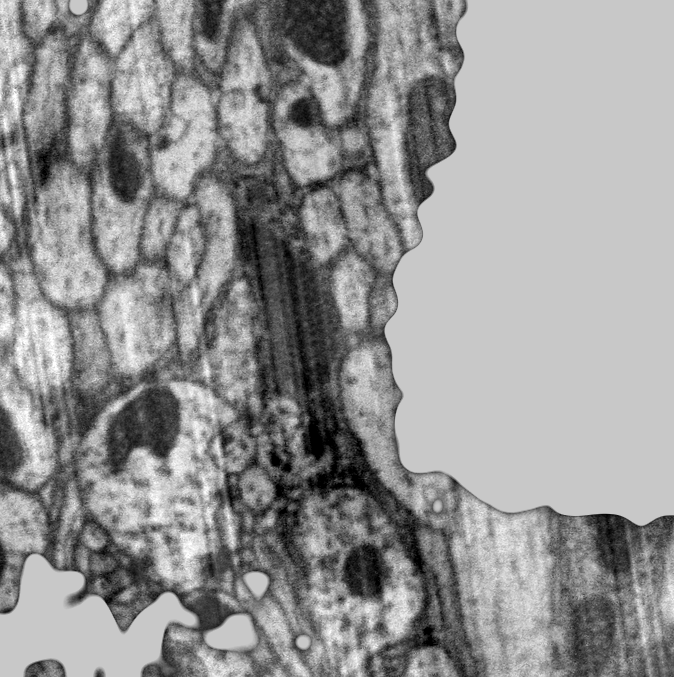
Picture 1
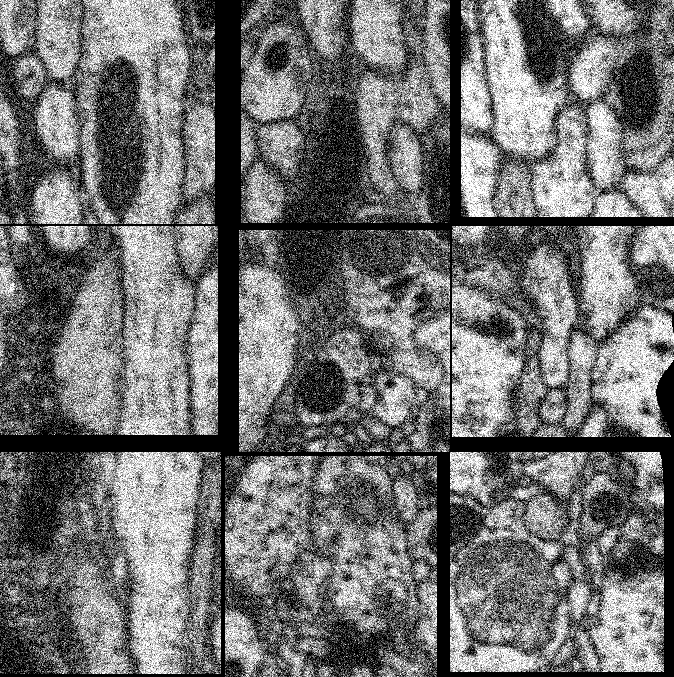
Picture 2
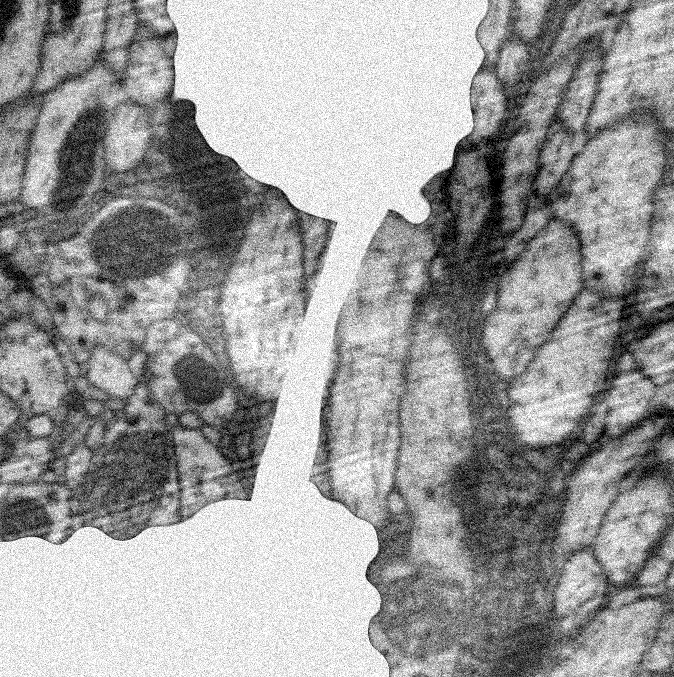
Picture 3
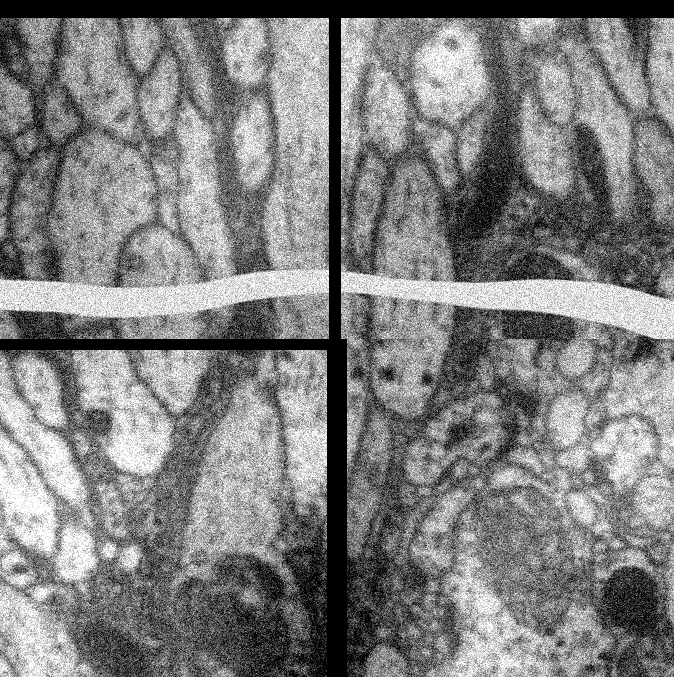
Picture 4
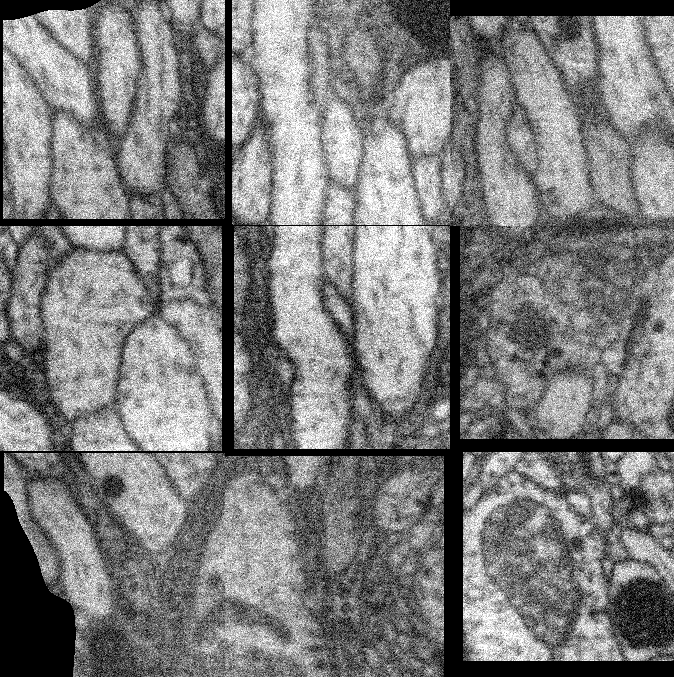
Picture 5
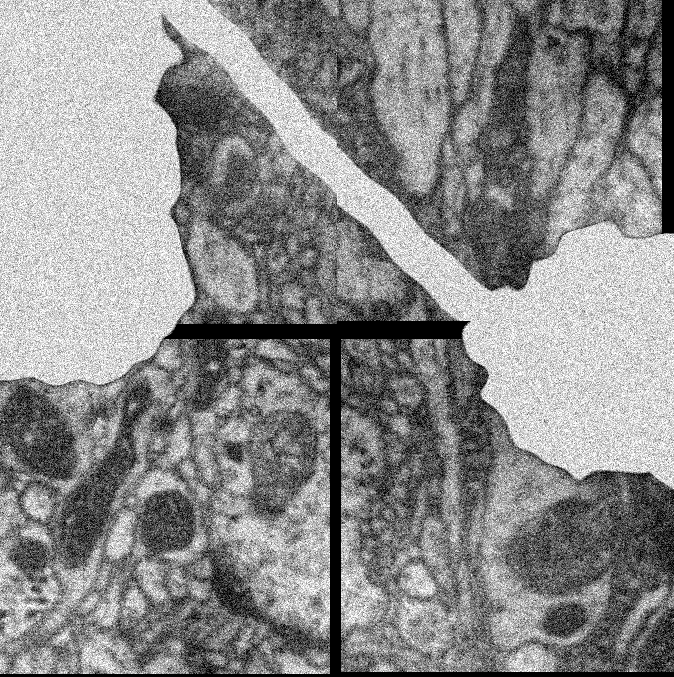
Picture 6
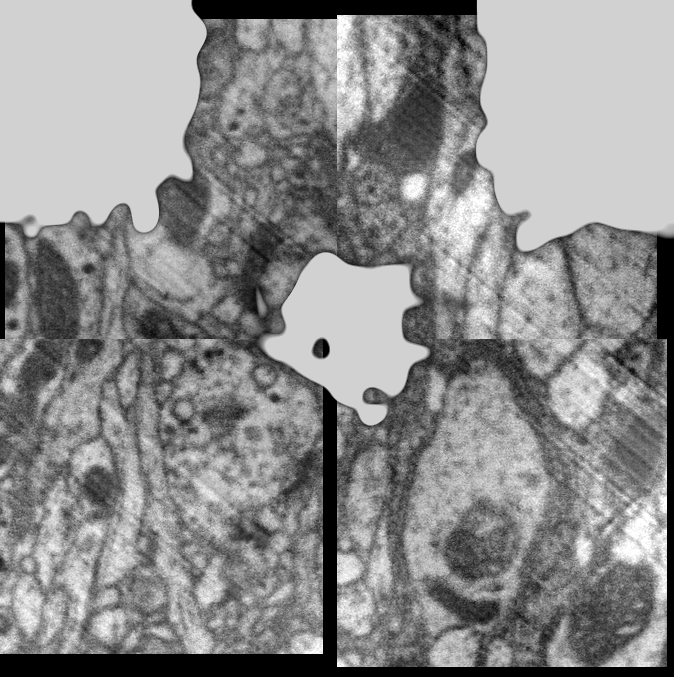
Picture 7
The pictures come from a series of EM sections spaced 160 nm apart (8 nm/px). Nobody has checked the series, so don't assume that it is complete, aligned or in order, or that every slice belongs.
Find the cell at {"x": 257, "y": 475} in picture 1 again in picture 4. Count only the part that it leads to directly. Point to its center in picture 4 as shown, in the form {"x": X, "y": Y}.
{"x": 566, "y": 414}

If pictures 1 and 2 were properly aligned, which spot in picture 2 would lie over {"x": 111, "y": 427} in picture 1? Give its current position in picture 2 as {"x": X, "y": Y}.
{"x": 513, "y": 315}

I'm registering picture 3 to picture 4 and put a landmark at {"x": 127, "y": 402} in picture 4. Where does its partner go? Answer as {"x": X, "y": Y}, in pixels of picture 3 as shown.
{"x": 554, "y": 392}

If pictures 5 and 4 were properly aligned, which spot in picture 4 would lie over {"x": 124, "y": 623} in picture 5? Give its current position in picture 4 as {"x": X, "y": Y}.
{"x": 102, "y": 567}

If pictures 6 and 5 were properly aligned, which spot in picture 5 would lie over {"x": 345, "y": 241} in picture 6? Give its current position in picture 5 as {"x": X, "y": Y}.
{"x": 436, "y": 374}

